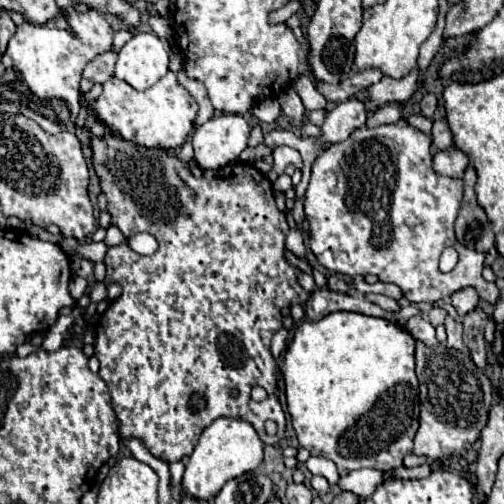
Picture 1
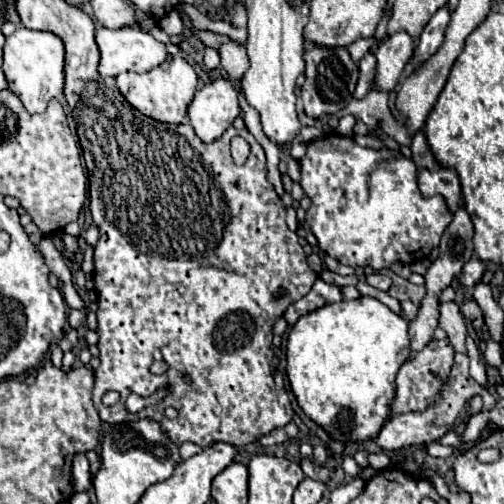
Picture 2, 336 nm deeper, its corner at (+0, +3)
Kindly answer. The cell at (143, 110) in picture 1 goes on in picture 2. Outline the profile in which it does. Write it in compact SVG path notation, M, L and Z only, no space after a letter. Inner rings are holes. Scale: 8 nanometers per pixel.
M174 55L146 73L132 73L132 71L120 73L116 77L116 83L118 83L120 93L126 97L126 101L140 113L162 123L184 123L190 97L194 97L196 93L198 77L196 77L194 67L184 57Z

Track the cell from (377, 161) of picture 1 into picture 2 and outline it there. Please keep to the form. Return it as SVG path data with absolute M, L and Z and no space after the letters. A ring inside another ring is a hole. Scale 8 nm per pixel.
M330 133L308 143L308 153L300 159L300 185L312 201L306 221L320 249L344 265L372 265L380 271L396 261L414 263L414 255L438 247L450 223L452 213L446 209L442 197L422 197L416 185L416 165L412 159L402 155L396 159L392 157L394 153L388 149L374 151L360 147L352 137Z

